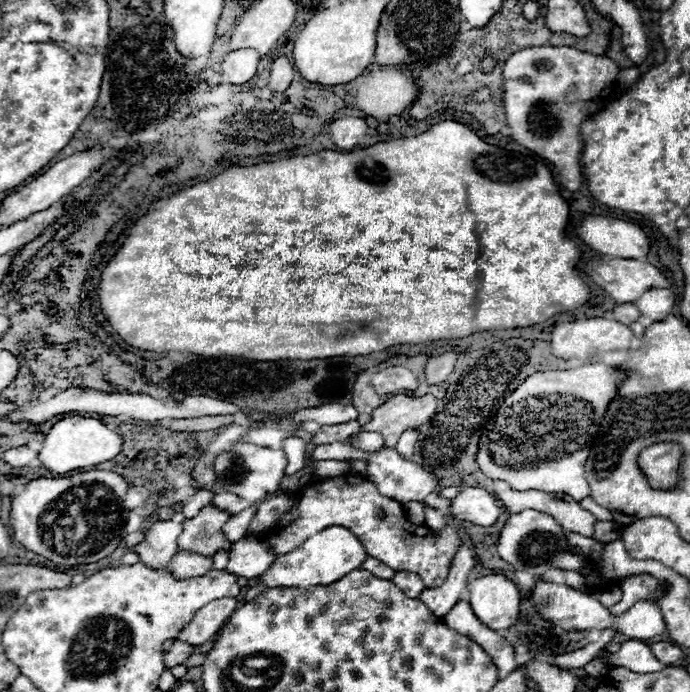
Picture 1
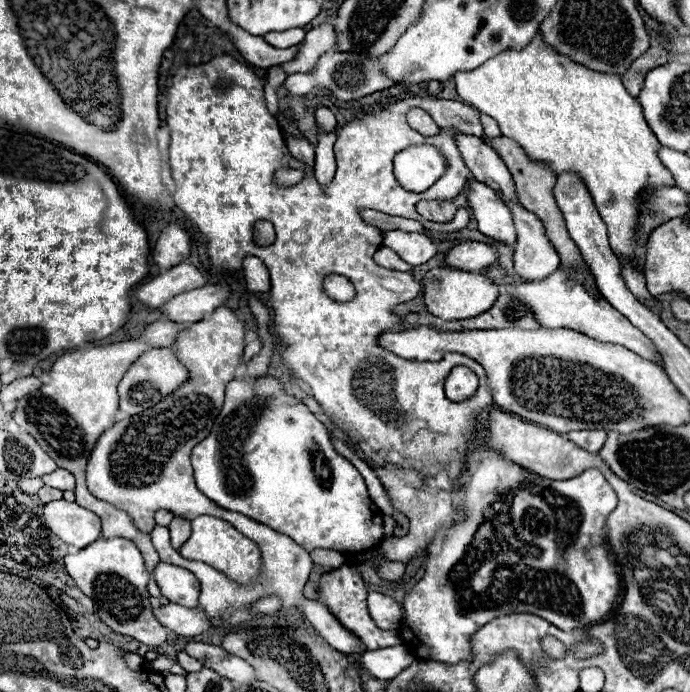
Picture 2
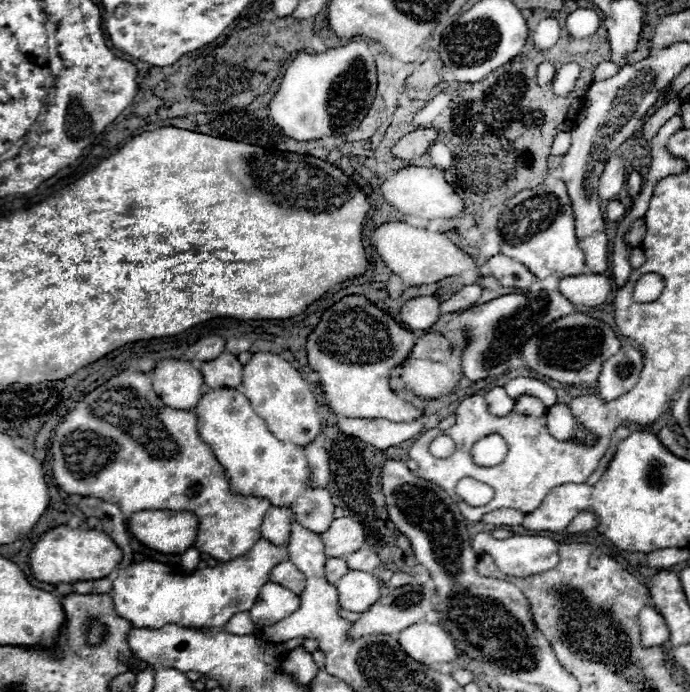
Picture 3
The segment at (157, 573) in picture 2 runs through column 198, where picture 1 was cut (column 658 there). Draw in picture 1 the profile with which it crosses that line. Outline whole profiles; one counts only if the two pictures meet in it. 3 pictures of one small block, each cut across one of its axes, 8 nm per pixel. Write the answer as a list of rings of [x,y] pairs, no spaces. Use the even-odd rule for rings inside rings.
[[[638,576],[638,578],[628,578],[622,586],[622,600],[610,608],[614,616],[620,616],[620,612],[626,612],[636,600],[650,600],[660,592],[660,582],[656,582],[650,576]]]

